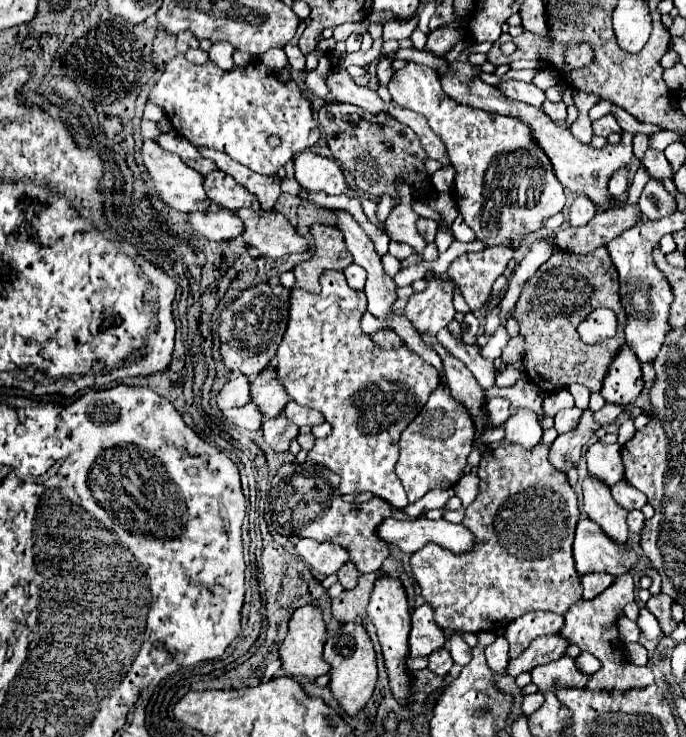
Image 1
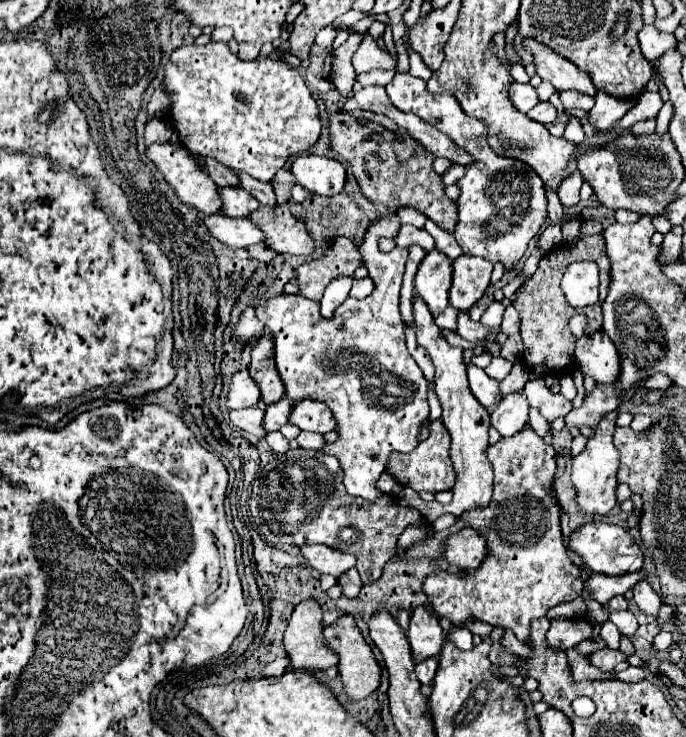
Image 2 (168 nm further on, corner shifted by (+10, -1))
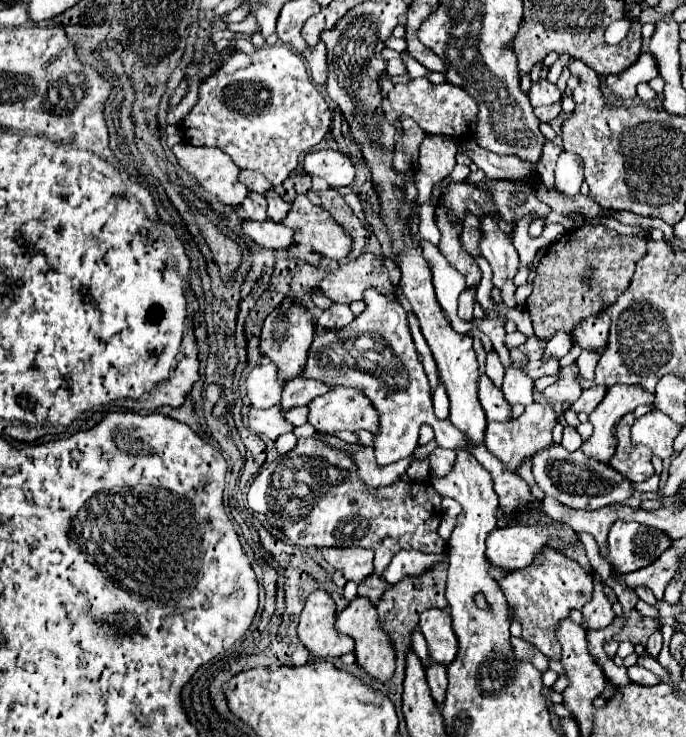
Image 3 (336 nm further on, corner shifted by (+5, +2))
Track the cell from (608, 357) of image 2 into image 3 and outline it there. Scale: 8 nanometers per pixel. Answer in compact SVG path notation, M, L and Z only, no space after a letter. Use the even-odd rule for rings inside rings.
M599 312L581 320L571 332L571 338L585 350L603 352L603 344L607 344L609 338L609 316L605 312Z

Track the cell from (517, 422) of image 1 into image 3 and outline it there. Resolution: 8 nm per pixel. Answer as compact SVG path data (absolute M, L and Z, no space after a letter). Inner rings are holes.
M511 364L505 368L503 394L511 406L513 404L527 406L533 402L533 380L523 372L519 364Z

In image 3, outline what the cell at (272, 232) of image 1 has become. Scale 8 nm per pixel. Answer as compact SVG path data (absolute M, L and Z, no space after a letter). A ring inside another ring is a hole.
M297 196L285 226L295 228L295 242L309 246L313 252L323 254L329 260L347 258L353 248L353 238L339 228L335 218L321 206L311 204L307 196Z

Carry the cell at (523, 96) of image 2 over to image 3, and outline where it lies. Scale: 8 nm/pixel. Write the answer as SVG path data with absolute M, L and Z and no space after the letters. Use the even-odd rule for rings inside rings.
M537 80L537 82L533 82L531 92L529 92L531 106L555 104L555 102L561 100L561 96L563 96L563 92L555 84L551 84L549 80Z

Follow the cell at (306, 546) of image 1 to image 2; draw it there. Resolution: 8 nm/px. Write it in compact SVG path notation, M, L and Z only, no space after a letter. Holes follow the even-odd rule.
M306 545L300 549L300 553L308 561L308 565L322 575L328 573L332 577L338 577L342 575L342 571L354 567L354 555L342 553L326 545Z

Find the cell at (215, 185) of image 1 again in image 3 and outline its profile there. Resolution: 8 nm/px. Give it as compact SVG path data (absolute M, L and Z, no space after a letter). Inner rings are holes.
M251 192L241 206L247 214L247 220L267 220L267 200L265 200L265 196Z

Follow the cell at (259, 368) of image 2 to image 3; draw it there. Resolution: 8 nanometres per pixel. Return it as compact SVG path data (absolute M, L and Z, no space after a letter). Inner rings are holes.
M283 302L281 306L273 308L271 314L265 318L261 330L261 354L271 358L279 368L279 380L287 382L301 374L307 362L307 350L315 336L315 318L307 310L307 306L299 302Z

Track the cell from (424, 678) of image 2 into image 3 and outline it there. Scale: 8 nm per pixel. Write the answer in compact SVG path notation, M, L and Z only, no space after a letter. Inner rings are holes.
M431 664L427 670L427 682L431 688L431 696L437 706L445 702L445 690L447 690L447 668L441 664Z

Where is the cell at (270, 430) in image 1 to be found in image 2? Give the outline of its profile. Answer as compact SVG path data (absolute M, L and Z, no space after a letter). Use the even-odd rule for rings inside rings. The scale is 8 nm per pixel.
M280 399L278 403L272 403L266 407L266 413L264 413L264 429L266 433L272 433L272 431L278 431L282 425L288 423L288 413L290 413L290 407L294 403L290 399Z

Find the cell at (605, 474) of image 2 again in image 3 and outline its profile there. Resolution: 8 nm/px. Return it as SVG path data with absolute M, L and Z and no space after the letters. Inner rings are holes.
M617 384L607 388L605 398L589 414L589 422L595 426L595 432L581 446L583 452L591 458L609 462L615 452L615 444L617 444L615 426L619 424L621 416L625 416L627 412L633 412L639 404L653 404L653 400L655 400L655 394L647 392L641 386Z

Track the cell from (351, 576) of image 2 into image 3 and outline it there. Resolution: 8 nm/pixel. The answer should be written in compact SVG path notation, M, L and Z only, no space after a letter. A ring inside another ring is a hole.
M371 574L371 576L365 580L365 584L359 584L359 594L361 594L361 596L367 596L367 598L377 606L379 600L381 600L381 596L383 596L383 592L387 592L389 588L391 588L391 584L387 584L381 576Z

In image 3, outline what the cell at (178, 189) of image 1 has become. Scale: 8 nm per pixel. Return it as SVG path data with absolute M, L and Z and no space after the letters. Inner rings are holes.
M177 144L173 152L183 170L199 180L211 194L215 194L223 204L239 206L249 190L239 180L239 168L219 148L199 148L193 144Z

